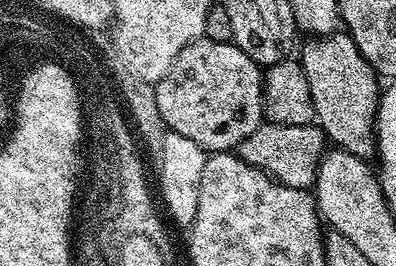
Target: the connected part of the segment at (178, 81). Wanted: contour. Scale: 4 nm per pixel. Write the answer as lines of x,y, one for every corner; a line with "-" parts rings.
206,38
194,40
193,43
187,44
181,50
181,54
177,54
177,58
173,62
174,71
171,71
167,80
163,81
162,87
159,87
159,108
162,108
163,116
170,121
170,131
182,134
184,138
190,138
192,142
197,142
197,146
201,146
204,152
210,154
212,152
229,152
238,149
241,142
245,142
245,138
249,138
249,134
253,134
253,130
257,130
260,124
264,123
263,115
263,77
264,69
260,65
253,62
253,58
249,58
249,54
245,54
238,46
232,42
213,42

